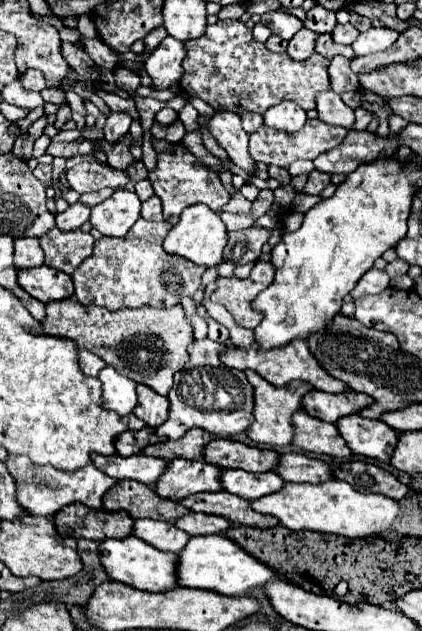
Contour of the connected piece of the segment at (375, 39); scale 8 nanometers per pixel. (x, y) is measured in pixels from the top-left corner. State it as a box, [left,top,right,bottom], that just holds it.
[352,27,398,55]

